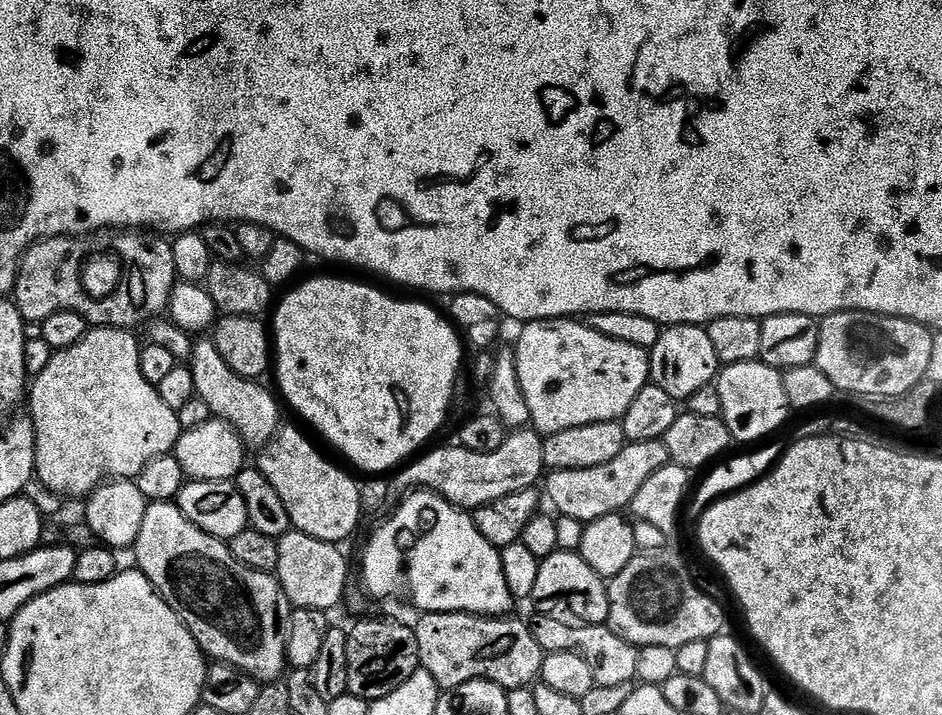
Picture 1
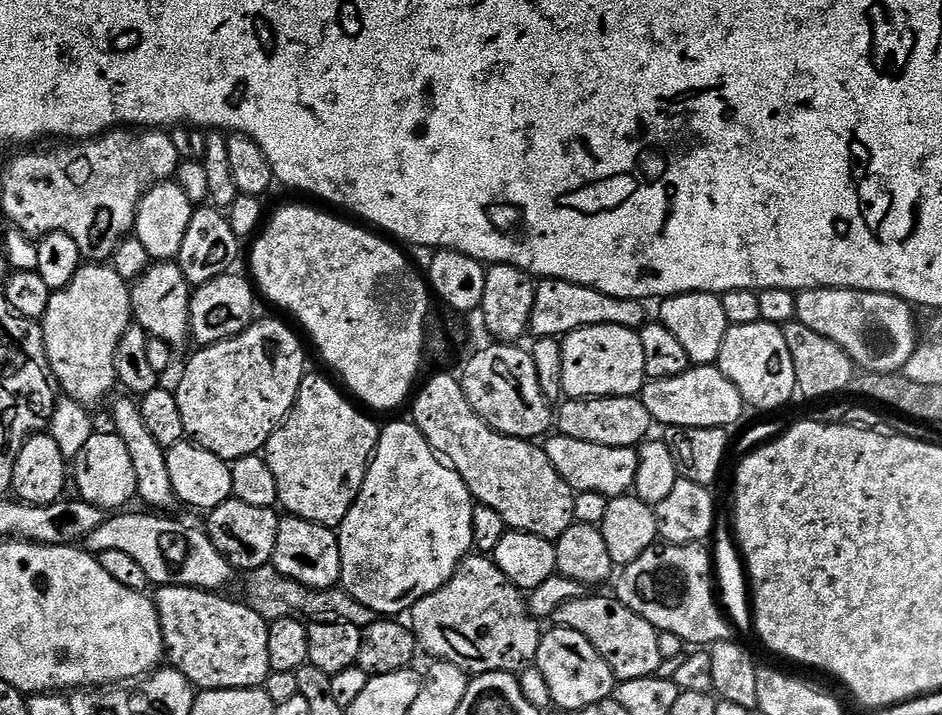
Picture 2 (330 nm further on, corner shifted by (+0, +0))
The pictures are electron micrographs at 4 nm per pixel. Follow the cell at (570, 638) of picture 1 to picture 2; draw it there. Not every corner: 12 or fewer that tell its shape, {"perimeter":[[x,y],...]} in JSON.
{"perimeter":[[615,595],[576,596],[553,625],[578,630],[617,681],[655,676],[660,633]]}

